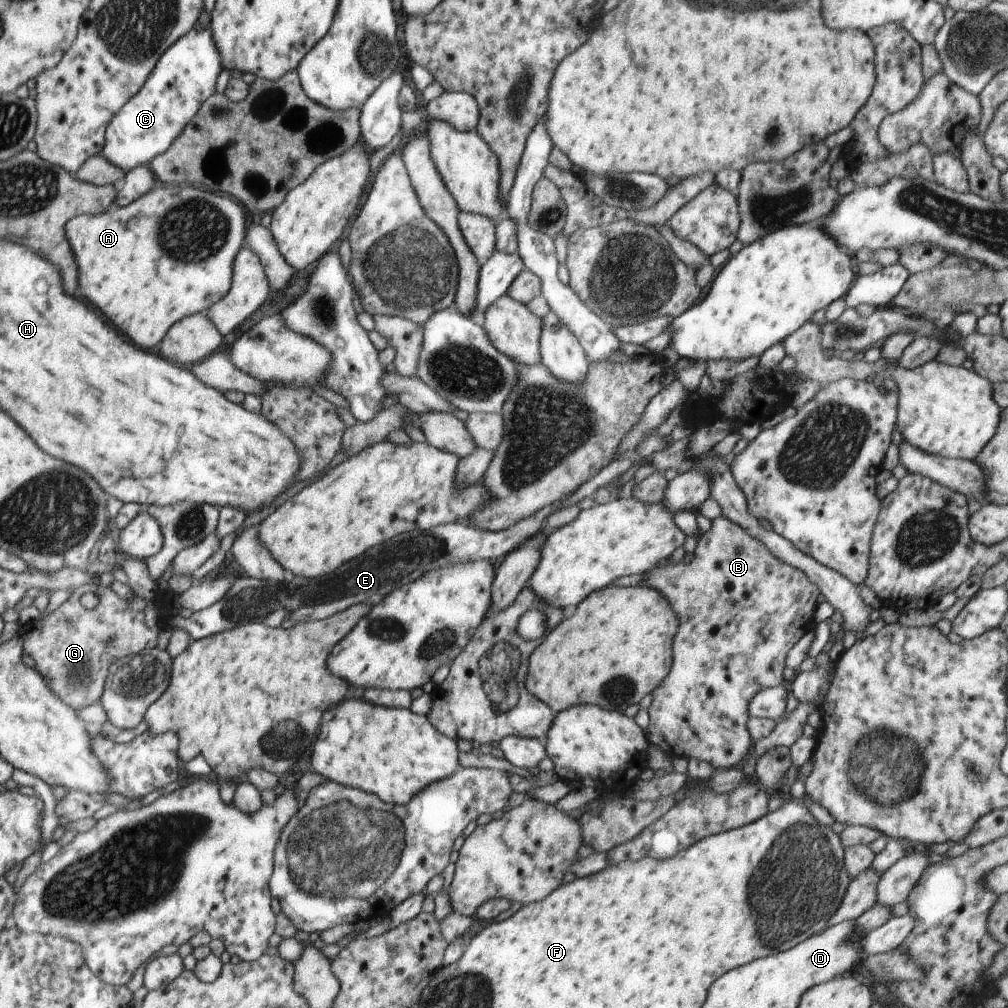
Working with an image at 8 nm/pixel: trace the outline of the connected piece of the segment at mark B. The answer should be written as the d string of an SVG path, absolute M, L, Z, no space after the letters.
M725 517L716 518L713 521L712 528L702 536L701 545L694 550L693 554L694 558L688 564L682 560L674 564L670 562L670 558L659 564L654 564L654 568L644 572L645 577L640 583L640 586L650 586L652 590L658 590L662 594L662 598L670 602L672 610L678 616L678 632L676 632L676 636L672 640L672 667L668 676L652 692L652 702L650 708L648 708L650 724L648 724L645 734L649 744L658 746L668 756L706 761L717 770L730 769L741 766L742 762L751 753L752 738L747 728L747 721L749 720L748 704L750 704L750 700L764 688L783 684L783 671L788 653L805 634L814 630L814 612L818 606L816 599L821 593L818 586L810 582L804 572L794 568L794 566L790 566L790 564L786 564L786 562L782 562L782 560L778 560L778 556L774 556L761 541L756 540L744 528L740 528L738 524L734 524L732 520L728 520Z

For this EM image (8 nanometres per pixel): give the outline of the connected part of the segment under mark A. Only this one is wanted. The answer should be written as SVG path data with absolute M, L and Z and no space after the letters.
M169 184L153 188L131 204L110 212L76 216L66 224L65 234L78 260L78 268L82 268L82 292L86 292L124 336L130 336L140 348L150 350L159 347L178 320L207 313L218 300L226 297L233 287L233 268L246 236L246 214L228 194L214 194L198 185Z

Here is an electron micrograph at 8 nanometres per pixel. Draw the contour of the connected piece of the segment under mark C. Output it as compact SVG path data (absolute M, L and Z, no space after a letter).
M210 25L194 28L182 36L182 40L162 56L158 72L150 76L150 84L117 113L118 120L110 124L110 132L105 134L106 152L101 156L110 160L110 164L120 166L125 173L136 166L149 166L152 160L169 151L174 138L196 116L200 106L216 93L216 78L224 64Z

